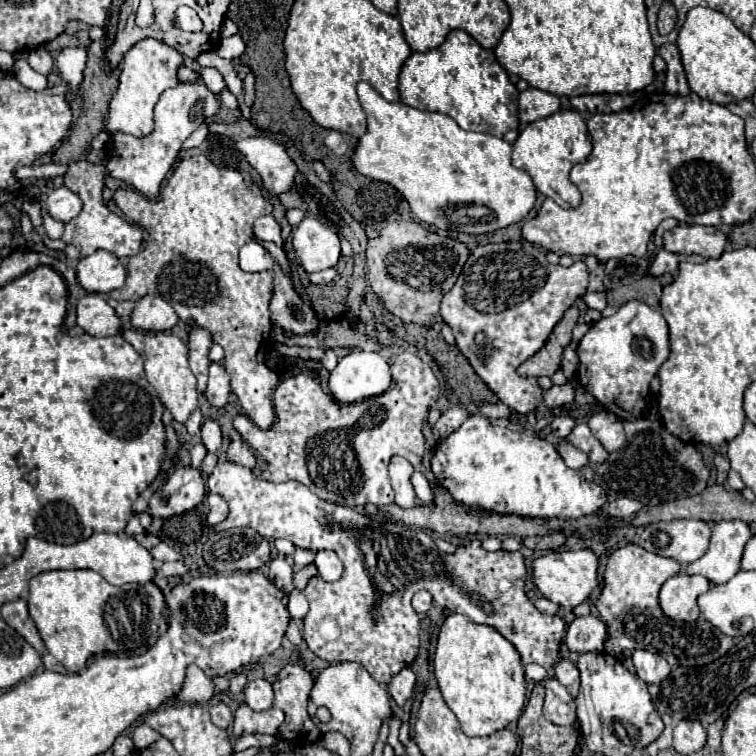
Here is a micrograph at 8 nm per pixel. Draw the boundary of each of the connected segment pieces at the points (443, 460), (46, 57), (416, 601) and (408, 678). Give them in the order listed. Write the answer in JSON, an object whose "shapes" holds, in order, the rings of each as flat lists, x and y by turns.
{"shapes":[[[472,414,466,418,458,430,436,446,432,456,432,472,456,502,498,514,574,520,598,512,606,502,606,492,598,484,586,482,580,470,570,470,552,442,546,438,536,438,530,432,512,432,504,426,496,426,482,414]],[[38,46,36,50,30,50,30,54,28,54,28,64,36,70,36,72,40,72,40,74,50,74,52,72,52,66,54,66,54,60,52,60,52,56,42,48,42,46]],[[420,590,420,592,414,594,414,598,412,598,412,608,414,608,418,614,426,614,426,612,430,610,430,606,432,606,432,598,430,598,430,594,428,594,426,590]],[[410,668,400,670,388,684,388,692,394,698,396,706,402,708,402,704,412,696,414,690,414,672]]]}

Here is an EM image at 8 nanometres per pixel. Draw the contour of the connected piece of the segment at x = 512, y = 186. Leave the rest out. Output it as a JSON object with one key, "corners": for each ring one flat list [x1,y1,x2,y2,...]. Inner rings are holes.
{"corners":[[358,82,356,92,366,112,366,132,358,138,352,164,362,176,394,186,420,222,438,230,488,234,520,222,534,208,536,186,524,170,512,166,512,146,506,140,492,134,466,132,446,114,410,108,402,102,386,102,368,82]]}

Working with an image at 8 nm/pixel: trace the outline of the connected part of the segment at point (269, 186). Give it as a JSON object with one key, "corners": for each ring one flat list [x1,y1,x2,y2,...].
{"corners":[[244,138,236,148,246,156,250,166,260,174,262,186,270,196,288,192,298,172,296,164,288,158,286,148,270,138]]}

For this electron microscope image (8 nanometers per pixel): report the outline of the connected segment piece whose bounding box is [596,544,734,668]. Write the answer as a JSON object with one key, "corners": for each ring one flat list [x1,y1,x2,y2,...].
{"corners":[[636,544,616,548,604,570,604,586,596,600,596,610,608,626,610,640,604,644,608,654,620,654,624,650,654,650,660,652,672,668,678,666,706,666,726,654,734,640,712,628,704,618,700,622,674,622,662,614,658,604,658,592,662,584,680,572,680,564,672,558,652,554]]}

